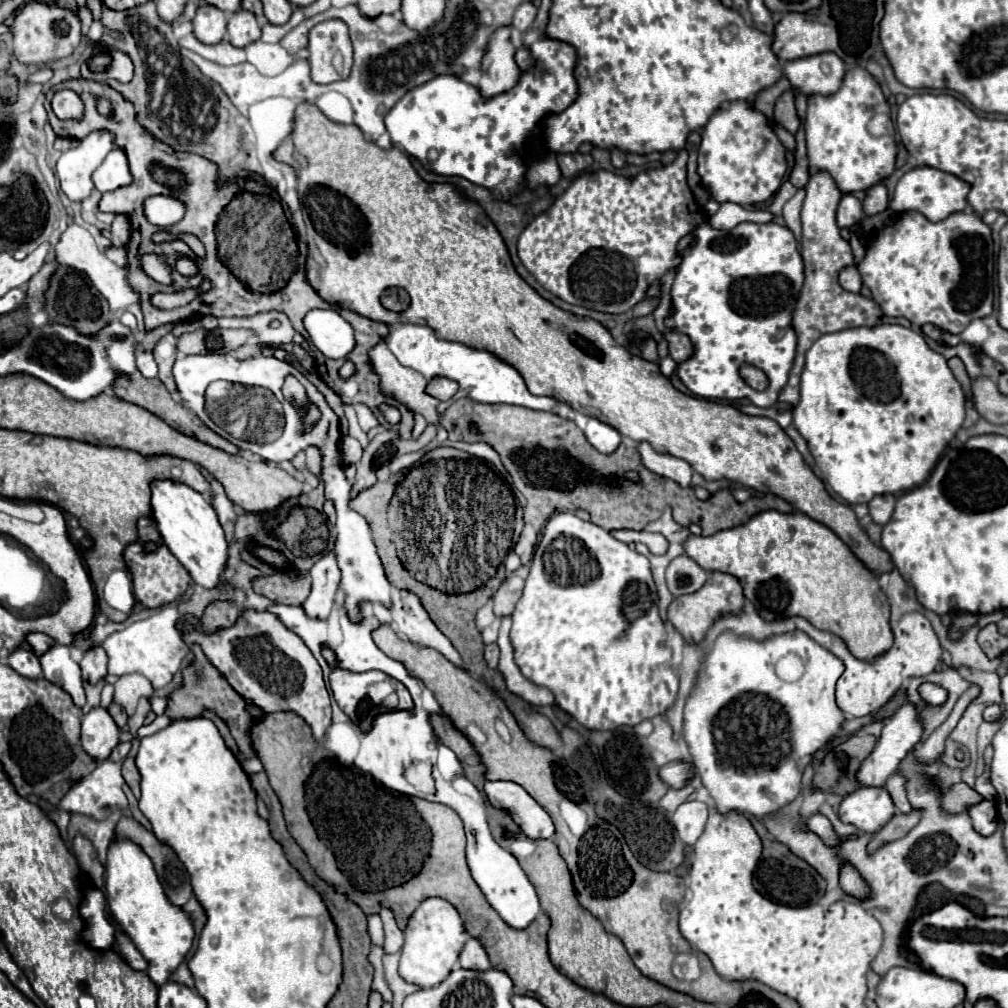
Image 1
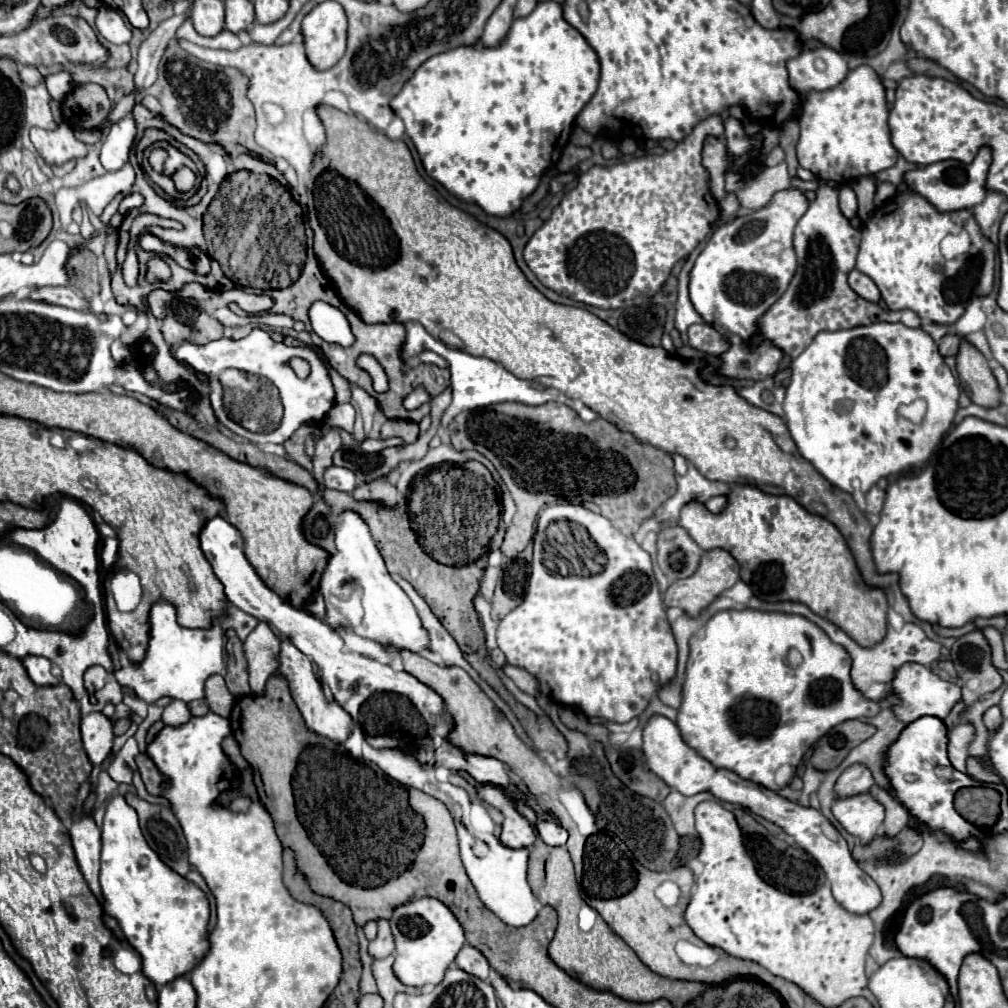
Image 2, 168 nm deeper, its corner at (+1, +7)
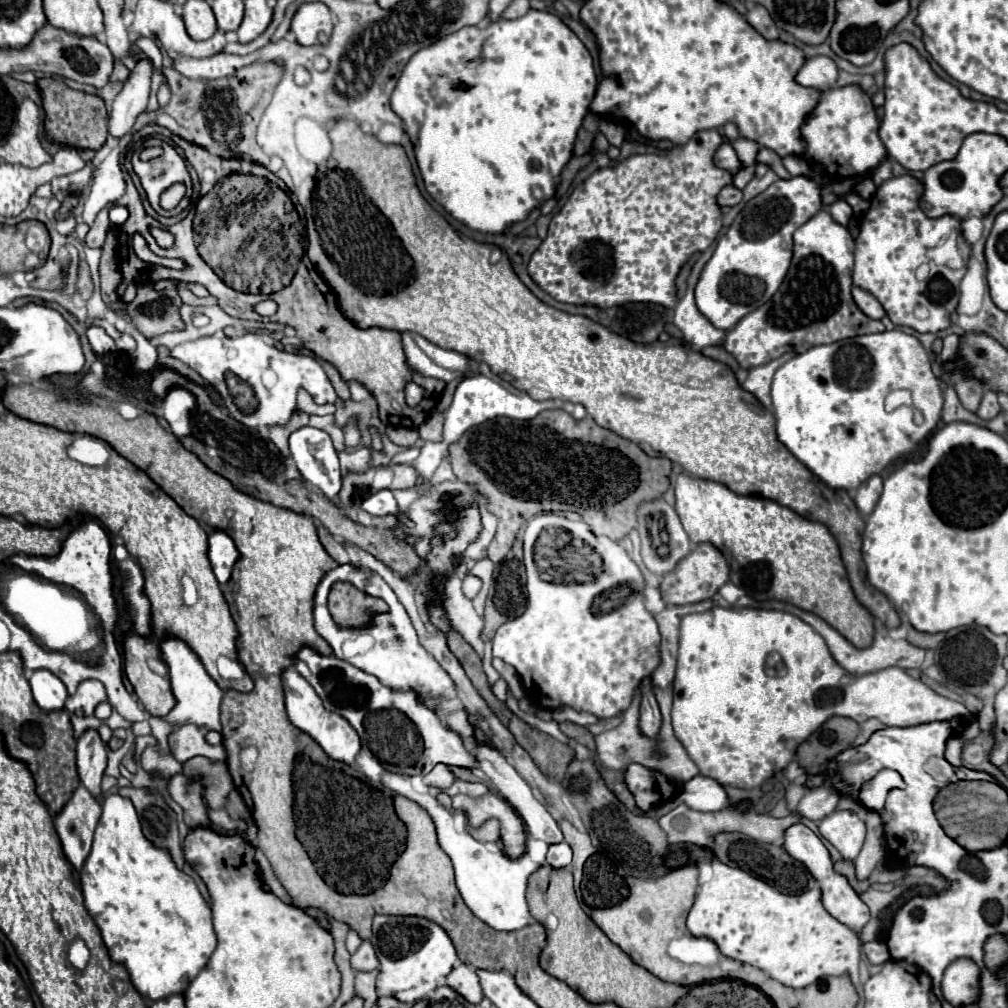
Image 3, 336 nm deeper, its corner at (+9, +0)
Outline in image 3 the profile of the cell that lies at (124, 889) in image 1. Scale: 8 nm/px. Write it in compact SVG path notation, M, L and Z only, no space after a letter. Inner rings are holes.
M108 795L104 799L92 851L82 867L80 881L86 909L98 925L110 957L128 969L134 987L144 999L156 1001L174 993L182 993L188 983L206 967L216 945L210 907L202 899L194 879L178 871L170 861L170 853L164 849L154 849L154 845L146 841L130 799L120 795Z

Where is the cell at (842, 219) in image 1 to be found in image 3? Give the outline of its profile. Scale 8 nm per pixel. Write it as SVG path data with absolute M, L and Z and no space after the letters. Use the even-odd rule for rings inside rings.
M836 201L836 203L832 203L832 205L828 207L828 211L830 211L830 215L834 217L834 221L838 221L840 225L848 225L848 221L850 221L850 217L852 217L852 209L850 209L850 205L848 205L846 201Z

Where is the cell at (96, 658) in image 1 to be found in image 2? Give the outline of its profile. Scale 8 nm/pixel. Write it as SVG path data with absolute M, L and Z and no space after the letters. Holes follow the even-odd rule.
M92 666L84 674L84 686L92 694L92 692L100 690L106 684L106 678L108 678L108 672L102 666Z

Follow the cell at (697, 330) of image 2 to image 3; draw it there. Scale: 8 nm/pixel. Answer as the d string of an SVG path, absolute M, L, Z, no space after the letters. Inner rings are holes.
M820 209L814 217L810 217L802 227L796 229L792 265L790 265L780 289L774 293L774 297L770 301L766 301L766 305L758 307L756 311L748 313L744 319L740 319L738 325L726 333L724 341L718 347L722 347L726 353L730 353L740 363L742 369L754 369L758 365L766 365L772 359L782 357L784 353L790 353L790 351L804 353L806 349L810 349L814 345L824 345L824 343L834 343L834 341L864 335L864 333L884 331L884 325L880 321L874 321L868 315L864 315L850 295L852 265L854 265L852 235L848 233L848 229L844 225L838 225L826 209Z

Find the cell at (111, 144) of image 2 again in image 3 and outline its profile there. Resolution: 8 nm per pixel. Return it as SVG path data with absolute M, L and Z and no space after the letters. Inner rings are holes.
M138 61L136 69L132 71L130 79L124 83L124 89L114 99L110 117L108 117L108 135L110 137L124 137L132 131L136 117L148 105L150 93L150 61Z

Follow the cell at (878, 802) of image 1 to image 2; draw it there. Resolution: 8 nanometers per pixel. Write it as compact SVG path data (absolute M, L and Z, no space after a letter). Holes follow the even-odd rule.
M866 792L850 798L838 798L832 804L832 814L850 836L860 840L860 844L870 844L880 832L884 806Z

